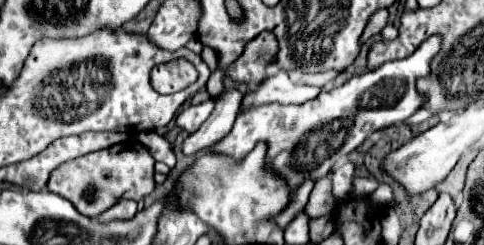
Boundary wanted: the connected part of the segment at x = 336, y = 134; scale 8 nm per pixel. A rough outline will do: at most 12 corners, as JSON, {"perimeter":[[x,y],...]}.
{"perimeter":[[441,39],[303,105],[243,111],[213,153],[267,165],[295,191],[425,97]]}

